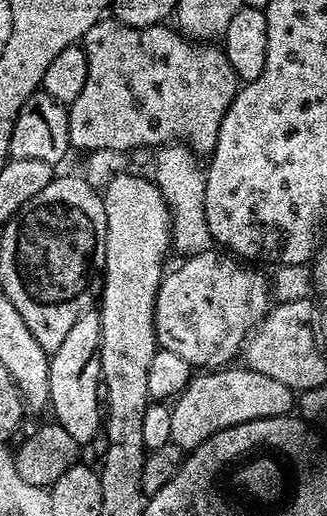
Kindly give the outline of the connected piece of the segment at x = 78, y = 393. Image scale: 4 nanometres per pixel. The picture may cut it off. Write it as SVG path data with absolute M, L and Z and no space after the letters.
M89 310L83 312L78 318L78 322L74 322L74 326L71 327L69 333L66 334L66 338L62 341L62 346L58 346L58 350L51 353L48 362L48 373L50 374L50 394L48 395L48 402L50 405L50 412L53 412L55 423L62 426L62 430L66 430L66 434L70 434L70 438L74 438L74 442L81 446L87 446L96 435L101 435L102 432L102 377L100 374L100 313L96 310Z

